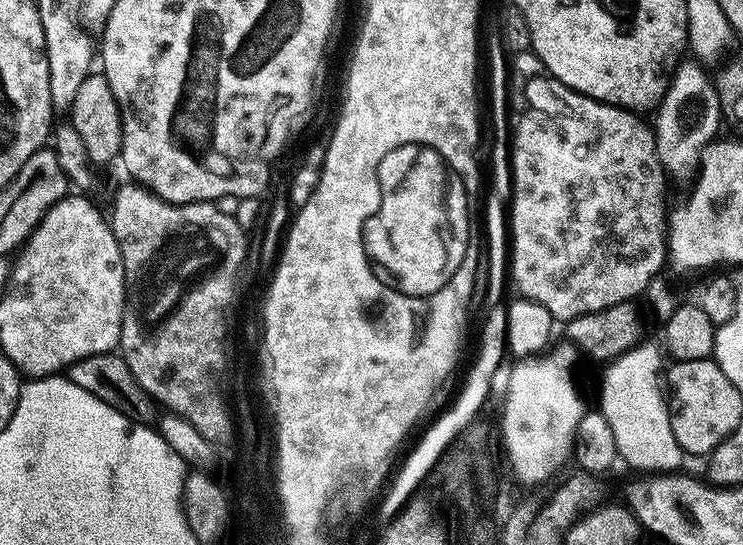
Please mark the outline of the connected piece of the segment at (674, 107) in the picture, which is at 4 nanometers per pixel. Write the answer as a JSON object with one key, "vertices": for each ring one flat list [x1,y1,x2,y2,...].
{"vertices":[[681,61,677,65,667,94,660,101,656,113,653,132,656,135,656,153,667,173,682,174,699,165,704,147,717,137,722,115,716,85,699,61]]}

